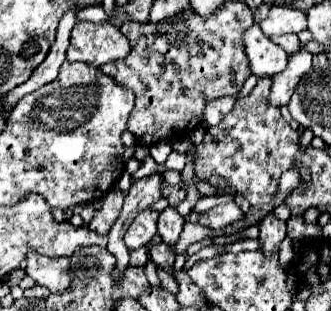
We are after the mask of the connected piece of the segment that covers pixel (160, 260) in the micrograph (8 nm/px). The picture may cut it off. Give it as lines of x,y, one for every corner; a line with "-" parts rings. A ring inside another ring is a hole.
163,243
153,245
153,247
147,245
147,253
149,253
149,257
151,257
159,267
163,267
169,275
173,275
173,261
175,261
175,255
171,255
173,251
171,251
169,247
165,247

